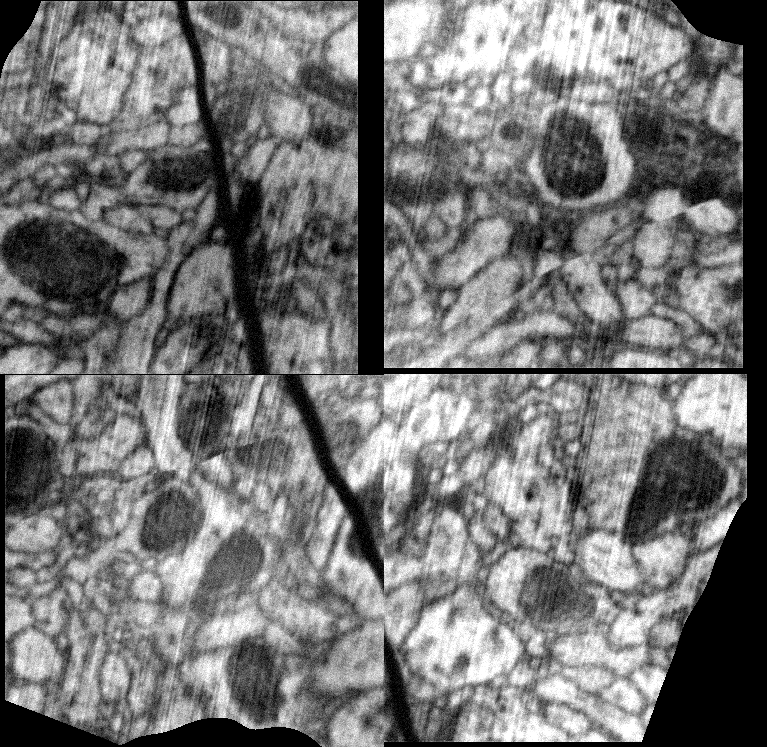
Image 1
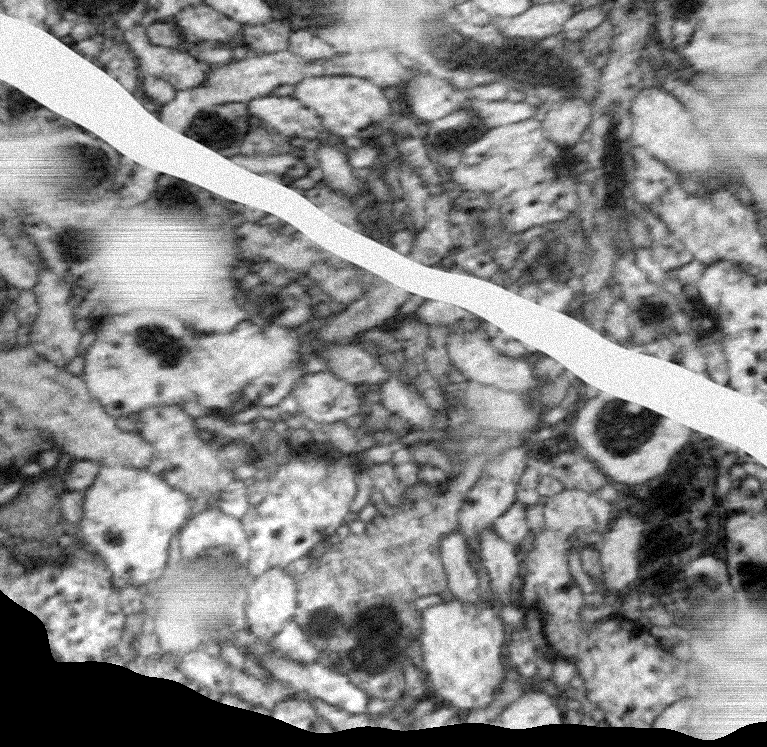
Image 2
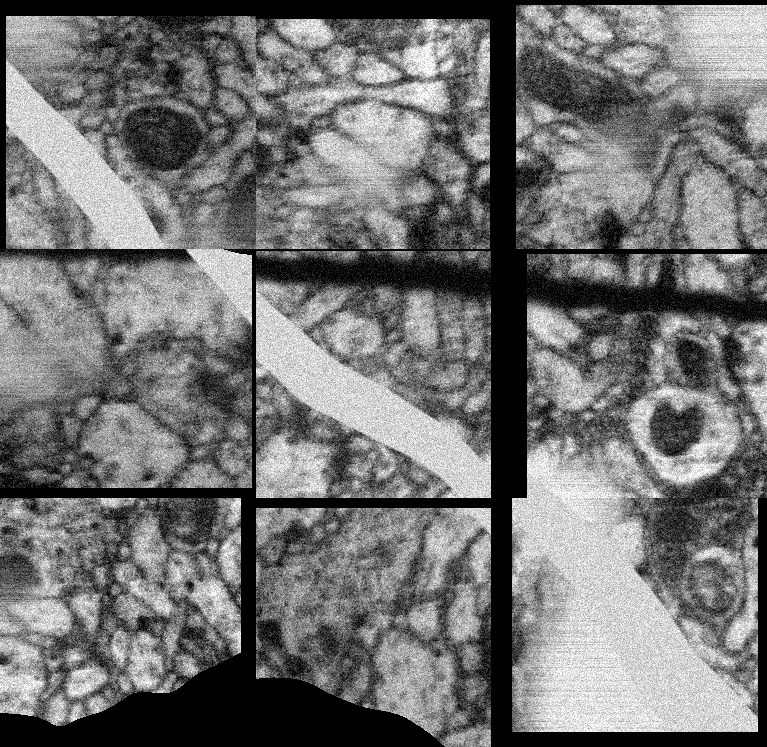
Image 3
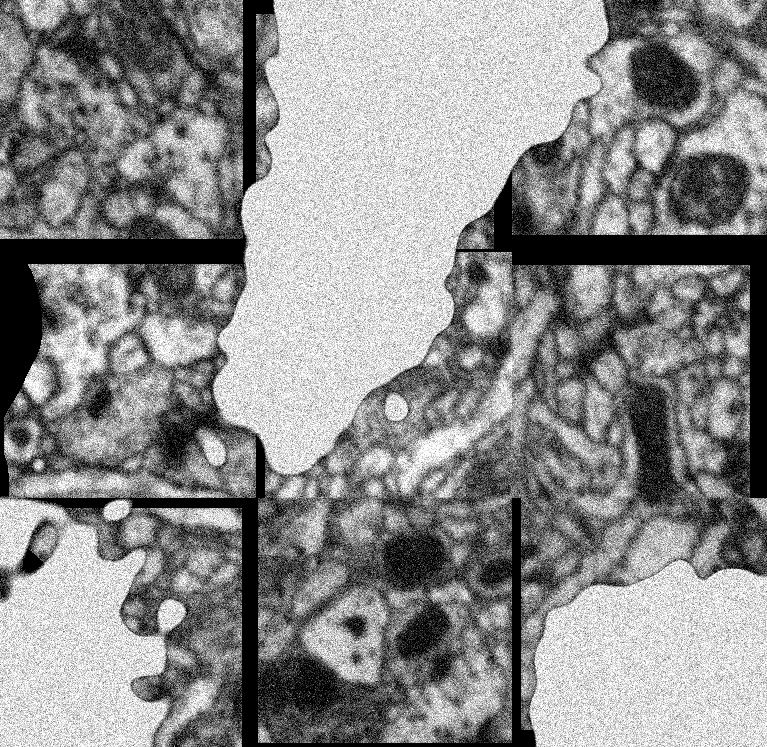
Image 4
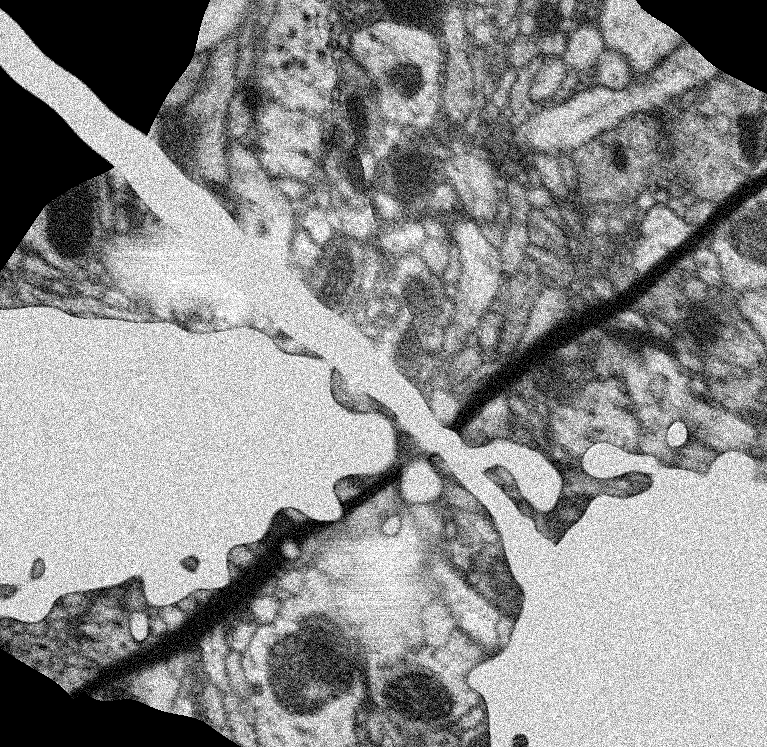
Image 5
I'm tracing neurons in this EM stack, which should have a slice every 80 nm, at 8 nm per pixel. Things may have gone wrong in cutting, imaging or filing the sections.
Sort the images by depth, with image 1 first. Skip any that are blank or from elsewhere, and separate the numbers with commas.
1, 2, 3, 5, 4

